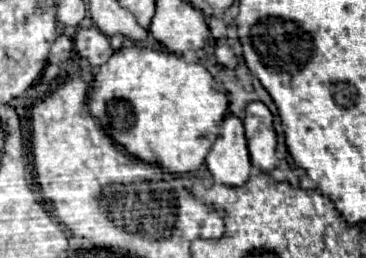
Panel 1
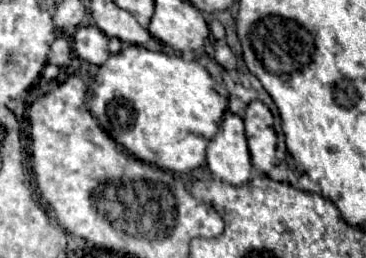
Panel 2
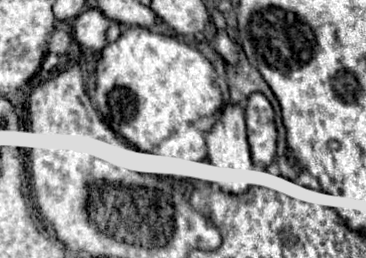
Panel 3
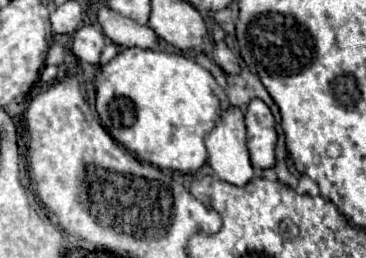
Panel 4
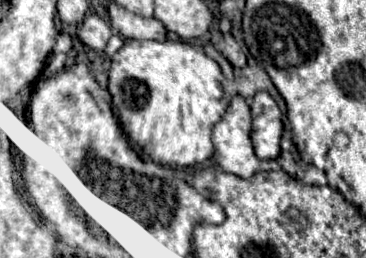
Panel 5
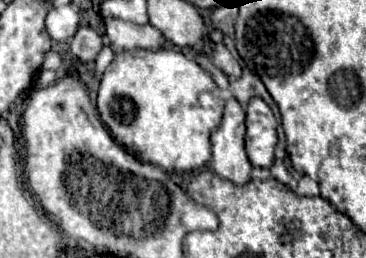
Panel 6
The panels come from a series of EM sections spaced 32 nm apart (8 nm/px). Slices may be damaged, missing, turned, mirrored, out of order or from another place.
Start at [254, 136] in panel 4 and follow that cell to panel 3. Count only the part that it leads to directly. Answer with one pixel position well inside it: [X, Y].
[261, 128]

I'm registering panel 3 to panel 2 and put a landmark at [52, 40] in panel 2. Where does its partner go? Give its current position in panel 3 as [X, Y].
[53, 30]

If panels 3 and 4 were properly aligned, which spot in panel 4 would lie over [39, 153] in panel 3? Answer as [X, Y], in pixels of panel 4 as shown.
[40, 147]

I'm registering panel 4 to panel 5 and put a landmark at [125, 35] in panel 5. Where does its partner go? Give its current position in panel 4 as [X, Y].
[119, 44]

